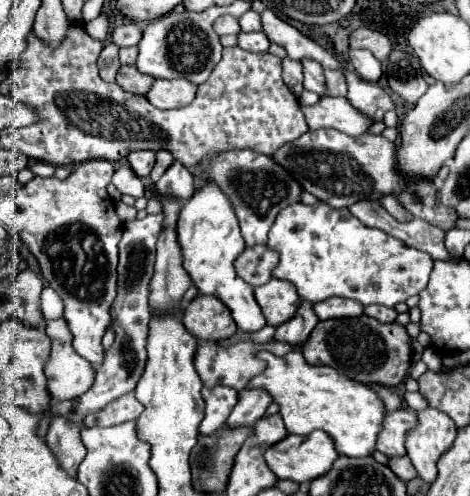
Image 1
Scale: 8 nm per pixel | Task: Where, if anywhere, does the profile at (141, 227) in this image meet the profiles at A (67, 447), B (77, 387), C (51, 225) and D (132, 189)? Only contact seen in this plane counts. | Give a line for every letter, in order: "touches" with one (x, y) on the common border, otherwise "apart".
A: touches (75, 422)
B: touches (91, 385)
C: touches (117, 276)
D: apart

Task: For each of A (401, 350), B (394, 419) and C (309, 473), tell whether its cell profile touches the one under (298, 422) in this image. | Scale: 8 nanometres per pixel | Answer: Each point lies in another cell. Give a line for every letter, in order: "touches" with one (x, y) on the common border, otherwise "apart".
A: touches (330, 367)
B: touches (380, 430)
C: touches (325, 434)

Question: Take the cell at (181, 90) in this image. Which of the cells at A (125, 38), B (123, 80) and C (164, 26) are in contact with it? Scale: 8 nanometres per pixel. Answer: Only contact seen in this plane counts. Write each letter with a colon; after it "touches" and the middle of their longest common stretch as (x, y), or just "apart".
A: apart
B: touches (150, 87)
C: touches (178, 78)

